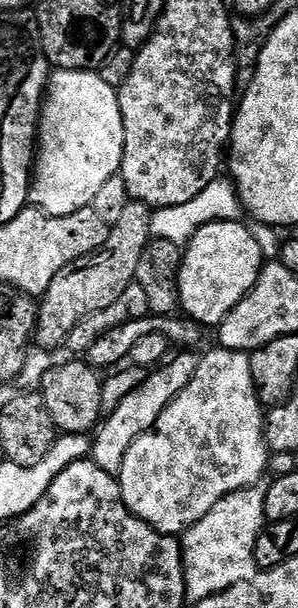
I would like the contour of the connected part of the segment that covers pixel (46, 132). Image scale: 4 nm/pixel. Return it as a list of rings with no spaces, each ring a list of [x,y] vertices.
[[[54,70],[50,74],[47,84],[47,94],[43,100],[43,106],[41,109],[41,118],[39,120],[39,132],[41,131],[41,156],[38,154],[35,159],[35,167],[45,180],[41,183],[41,199],[45,203],[53,203],[50,207],[47,207],[48,214],[56,215],[58,217],[62,215],[70,215],[75,213],[78,207],[83,207],[94,202],[93,198],[104,189],[109,183],[109,178],[112,175],[116,176],[121,170],[121,162],[123,161],[123,153],[125,152],[125,130],[123,129],[123,113],[121,112],[121,106],[117,100],[118,88],[113,87],[104,79],[103,76],[97,75],[96,70],[91,71],[58,71]]]

